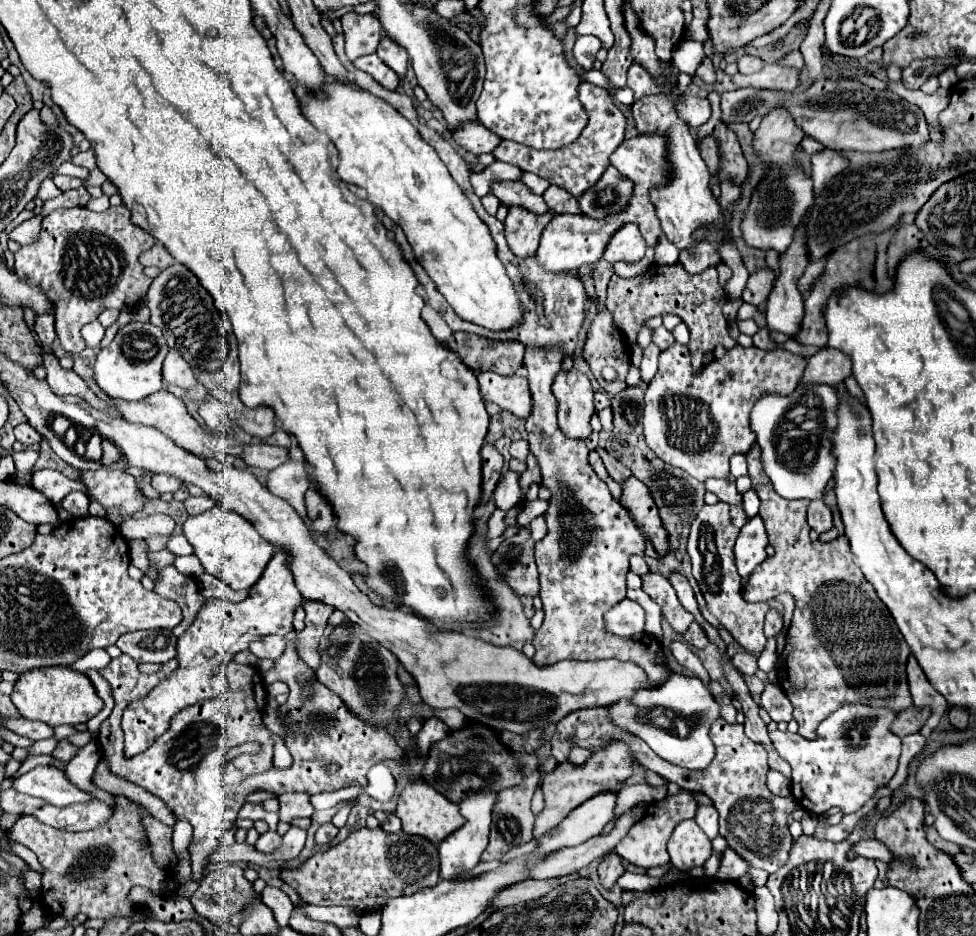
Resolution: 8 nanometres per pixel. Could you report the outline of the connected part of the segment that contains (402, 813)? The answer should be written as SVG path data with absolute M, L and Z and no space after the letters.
M424 782L408 784L402 790L402 794L398 798L398 806L396 806L396 816L402 820L404 834L422 836L422 838L430 840L432 844L440 844L446 836L450 836L454 830L458 830L466 822L462 818L462 814L458 812L456 804L448 804L448 800L444 800L444 796L440 796L434 788L428 788L428 784L424 784Z

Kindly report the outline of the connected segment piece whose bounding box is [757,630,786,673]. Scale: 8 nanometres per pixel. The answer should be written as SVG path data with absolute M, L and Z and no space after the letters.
M782 630L772 638L769 638L767 640L767 644L765 646L764 651L761 653L760 657L758 658L757 664L758 668L768 673L772 670L777 669L777 662L778 662L778 655L777 655L777 649L776 649L776 638L778 636L786 636L786 632L782 632Z

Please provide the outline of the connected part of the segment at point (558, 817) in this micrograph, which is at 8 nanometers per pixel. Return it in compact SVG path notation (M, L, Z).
M612 740L606 748L592 752L592 756L584 764L572 764L572 762L558 764L558 768L554 768L552 774L546 774L542 780L546 808L536 816L534 838L548 832L548 828L554 828L556 824L560 824L574 808L578 808L582 802L590 800L590 798L594 798L596 794L618 792L620 784L624 784L634 774L632 764L634 764L634 756L632 756L630 748L620 740Z

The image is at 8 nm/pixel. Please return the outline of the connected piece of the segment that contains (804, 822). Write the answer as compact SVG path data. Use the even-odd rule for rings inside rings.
M806 812L801 819L801 825L804 834L808 836L813 836L816 832L817 827L816 815L810 812Z

